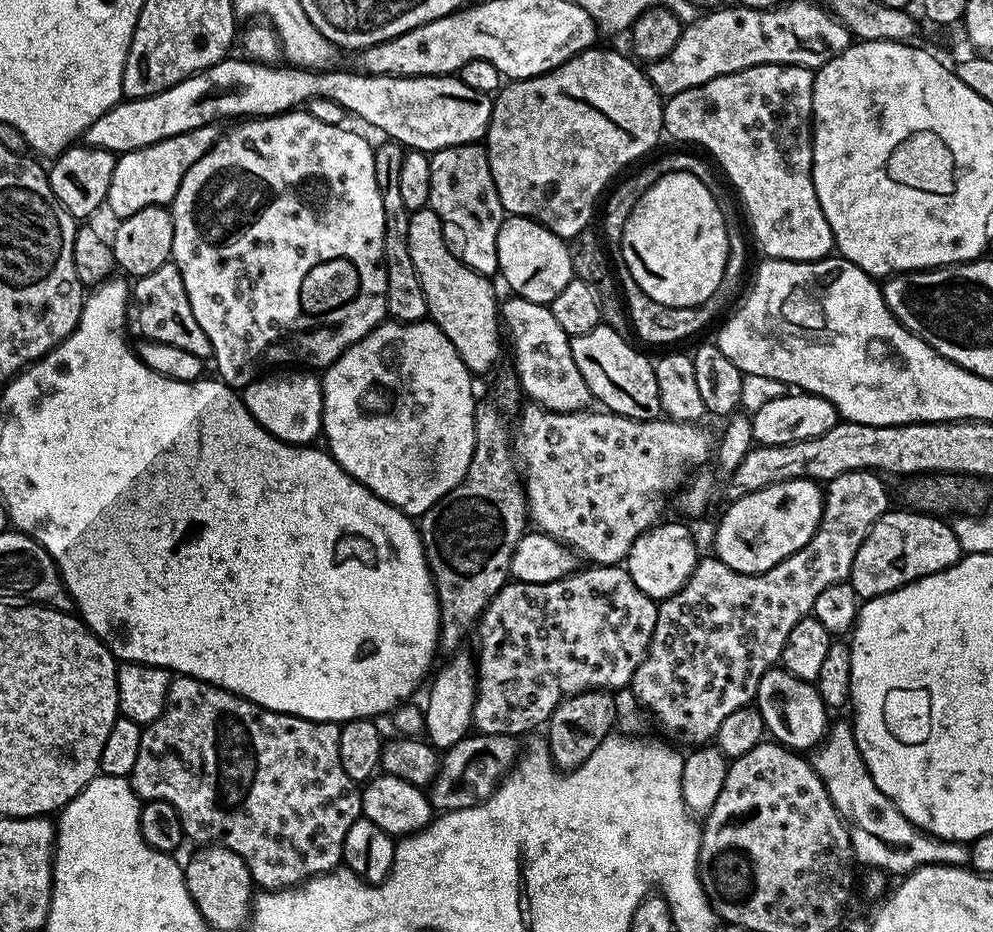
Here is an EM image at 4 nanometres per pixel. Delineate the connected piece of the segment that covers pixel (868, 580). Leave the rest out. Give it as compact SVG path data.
M889 510L885 512L882 518L878 518L878 522L874 522L874 526L866 534L862 546L858 546L858 554L854 554L854 566L852 567L850 582L861 598L881 596L887 592L892 592L910 582L921 580L923 576L941 572L943 568L954 566L960 561L962 549L952 525L947 519L926 512L903 511Z

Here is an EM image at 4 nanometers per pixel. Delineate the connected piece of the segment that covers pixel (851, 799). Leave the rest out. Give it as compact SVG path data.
M840 720L831 725L822 743L811 753L812 769L822 778L834 806L848 826L852 854L872 870L881 873L893 872L896 878L903 878L908 873L922 866L945 864L963 868L969 863L970 848L959 840L940 840L937 836L921 832L874 786L874 778L862 758L856 745L856 734L851 723Z

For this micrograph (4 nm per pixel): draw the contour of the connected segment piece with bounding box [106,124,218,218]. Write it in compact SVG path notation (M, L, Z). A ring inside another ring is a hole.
M207 124L186 134L154 142L154 146L117 155L114 174L110 174L106 208L109 208L116 218L123 218L138 214L138 210L146 210L146 206L171 205L172 199L178 194L178 186L182 186L186 170L190 170L190 166L194 166L194 162L198 162L202 154L206 154L216 145L217 135L217 129Z

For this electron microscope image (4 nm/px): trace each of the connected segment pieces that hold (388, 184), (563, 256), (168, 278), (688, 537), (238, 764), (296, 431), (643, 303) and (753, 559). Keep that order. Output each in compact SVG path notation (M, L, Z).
M384 142L381 148L375 149L374 174L378 178L378 190L382 194L382 206L384 207L384 273L386 274L386 310L388 316L397 324L409 324L418 322L428 316L426 306L426 294L422 290L422 282L418 282L418 270L414 270L414 258L410 258L410 242L408 241L408 231L410 213L406 210L406 205L402 202L400 188L398 187L398 173L402 170L402 158L405 149L395 142Z
M509 215L502 222L497 236L497 266L499 275L504 275L505 282L512 287L511 291L515 295L539 304L551 305L552 300L558 298L561 290L574 279L567 243L555 236L549 228L542 227L534 220L527 220L524 216Z
M171 262L158 266L150 274L139 277L134 284L134 320L140 323L140 336L145 340L157 340L159 344L166 346L179 346L182 350L190 350L190 354L198 354L205 358L211 357L212 347L210 338L198 326L194 318L194 310L190 310L190 298L186 298L186 285L182 283L182 274L178 266Z
M661 522L650 531L642 533L634 546L630 546L626 567L630 578L634 578L634 586L638 586L642 594L659 602L682 590L682 586L696 569L697 559L698 549L692 536L692 528L684 524Z
M179 674L172 676L172 684L168 687L166 694L166 706L162 713L154 722L143 725L140 733L140 745L138 746L138 759L134 762L134 770L131 774L132 789L141 801L146 800L165 800L170 802L170 806L174 806L178 810L178 818L182 818L182 830L185 837L189 841L193 840L196 846L219 846L221 848L229 848L234 850L234 854L238 854L238 858L242 858L246 862L246 866L252 875L253 885L259 886L264 890L279 890L282 888L294 888L304 883L309 876L320 876L323 872L331 872L337 867L344 858L344 843L346 842L346 830L350 830L350 826L354 826L354 822L361 819L360 811L360 793L361 789L346 774L346 770L342 770L342 758L338 758L338 738L340 737L340 724L329 722L326 720L304 720L301 716L289 716L287 712L271 712L268 708L258 706L254 702L250 702L245 696L236 696L232 692L227 692L225 688L220 688L216 684L208 684L205 680L199 680L193 676L181 676Z
M272 370L267 374L261 374L242 389L242 399L252 417L270 434L274 434L274 438L284 440L288 444L308 446L315 441L312 440L315 436L321 435L324 426L322 422L322 386L320 376L315 371Z
M735 203L723 205L724 220L726 222L726 230L728 231L728 257L726 258L726 270L722 274L722 282L718 282L718 290L714 290L714 294L710 294L710 298L706 298L706 302L695 304L693 308L675 308L674 306L666 306L662 302L654 302L654 298L650 298L638 286L638 282L634 282L634 278L627 272L621 271L618 276L618 287L622 293L622 299L626 305L628 319L632 326L632 331L638 337L641 336L648 344L668 344L664 346L676 346L679 340L688 340L695 332L700 332L716 315L720 312L724 300L732 300L736 296L736 291L740 288L740 283L744 280L744 267L748 264L748 244L744 241L744 232L740 229L740 220L742 224L742 216L738 211Z
M783 480L735 497L714 528L714 555L742 574L765 572L790 558L816 533L824 509L824 492L815 480Z

